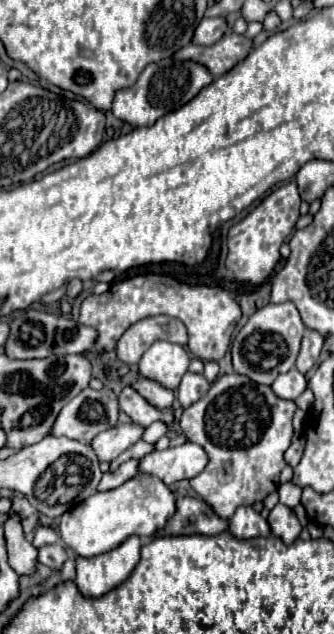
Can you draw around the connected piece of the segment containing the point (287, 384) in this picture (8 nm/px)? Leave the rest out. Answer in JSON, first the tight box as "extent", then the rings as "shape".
{"extent":[271,368,307,400],"shape":[[[291,368],[289,372],[279,374],[271,388],[273,388],[273,392],[275,392],[279,398],[297,400],[297,398],[305,392],[307,380],[305,380],[305,376],[303,376],[297,368]]]}

